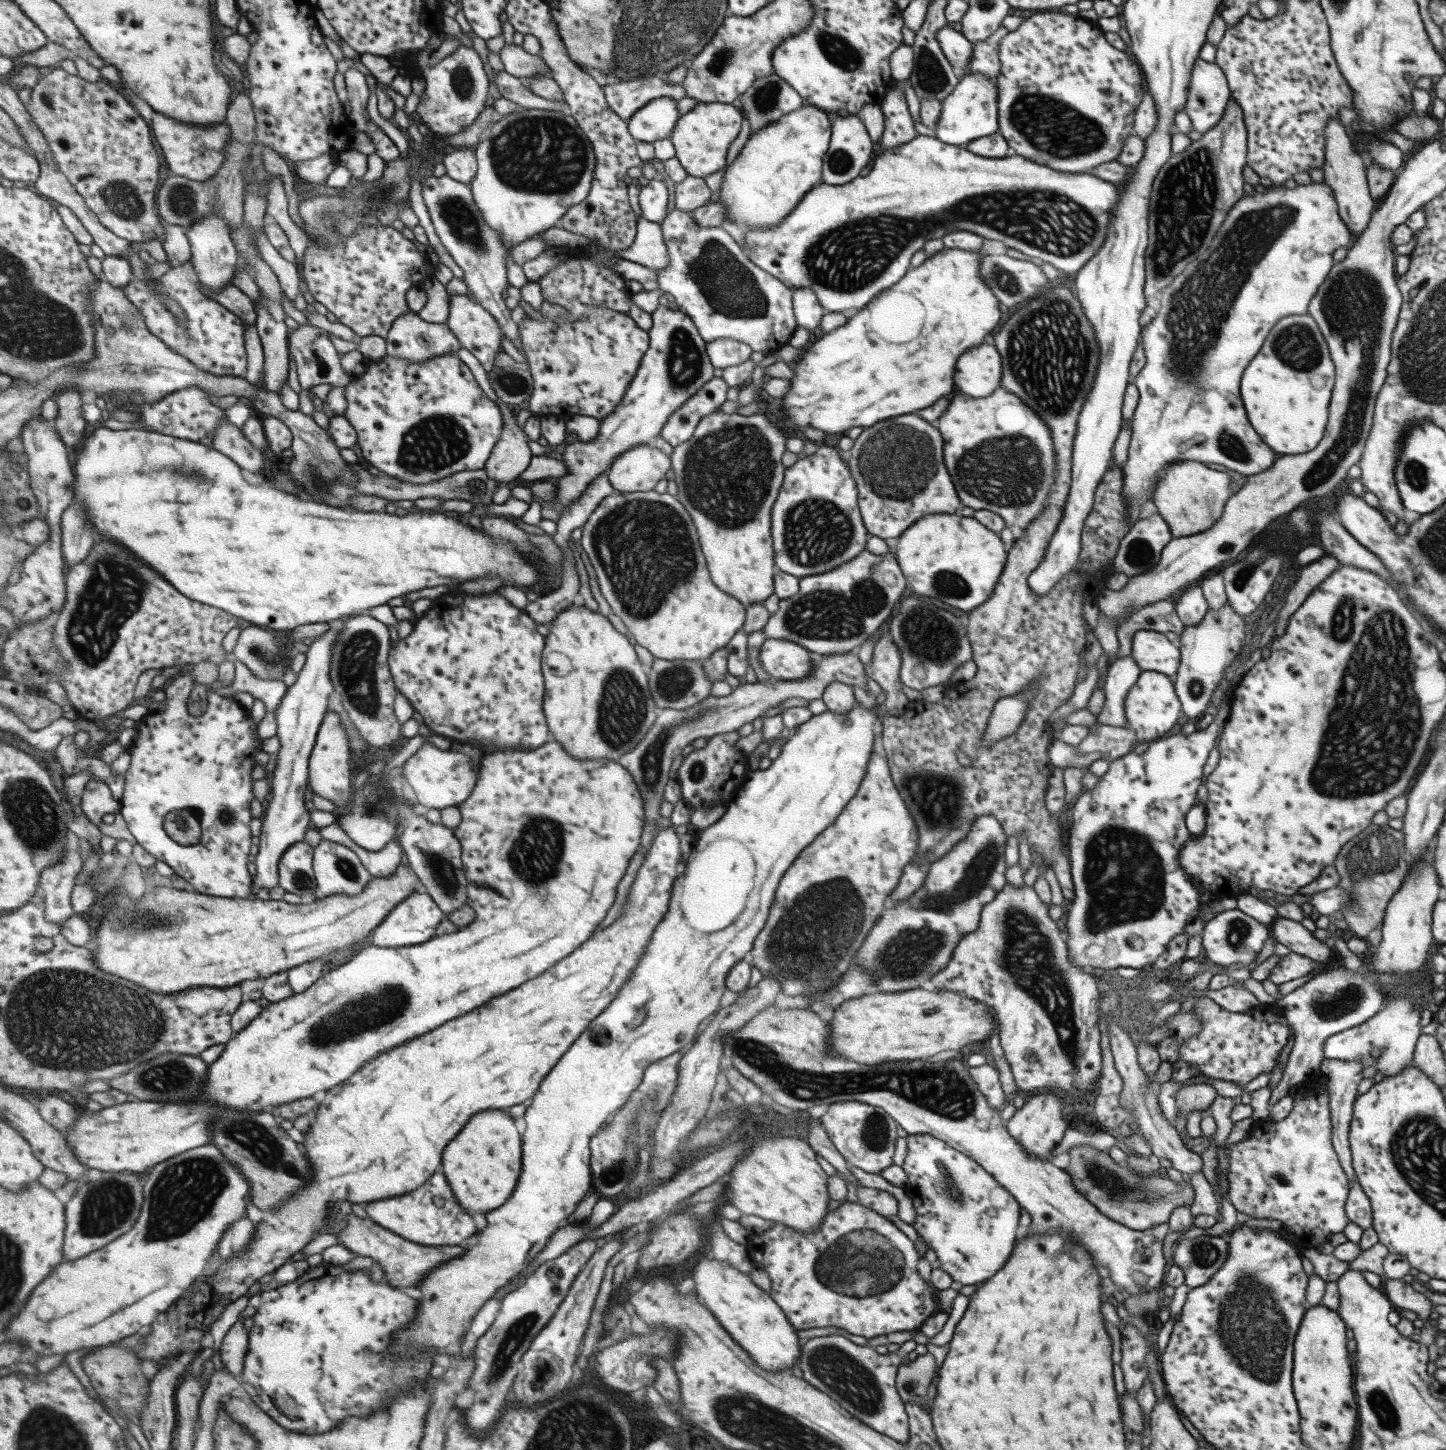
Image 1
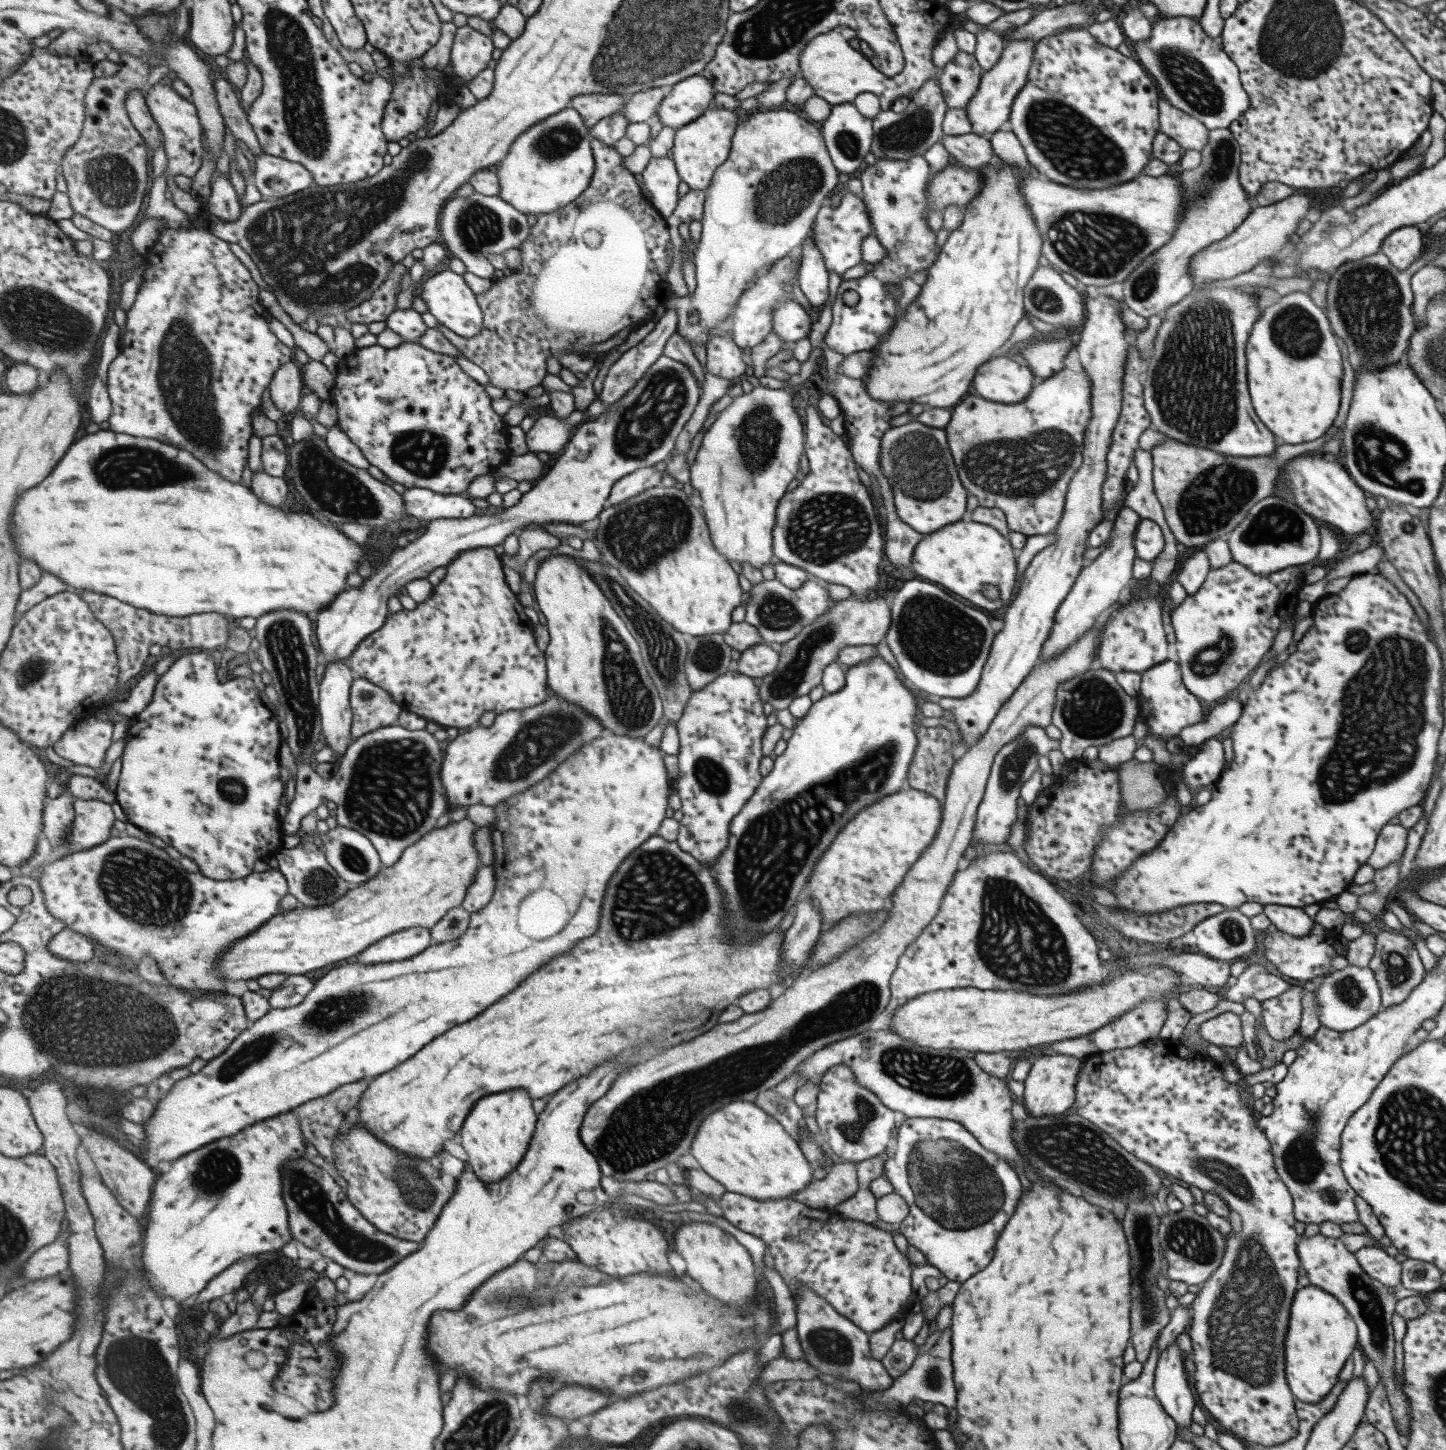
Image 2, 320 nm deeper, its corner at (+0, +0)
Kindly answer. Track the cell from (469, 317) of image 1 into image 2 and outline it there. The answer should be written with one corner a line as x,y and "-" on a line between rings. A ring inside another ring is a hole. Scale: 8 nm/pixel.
449,270
439,271
422,284
420,295
425,299
430,313
444,326
464,336
465,338
476,337
484,329
484,310
476,292
467,286
465,278
457,272

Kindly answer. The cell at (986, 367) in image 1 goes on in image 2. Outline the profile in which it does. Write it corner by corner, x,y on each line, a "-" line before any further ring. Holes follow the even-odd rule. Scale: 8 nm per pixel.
993,356
976,370
973,390
978,397
1001,404
1022,402
1030,393
1032,373
1007,356

